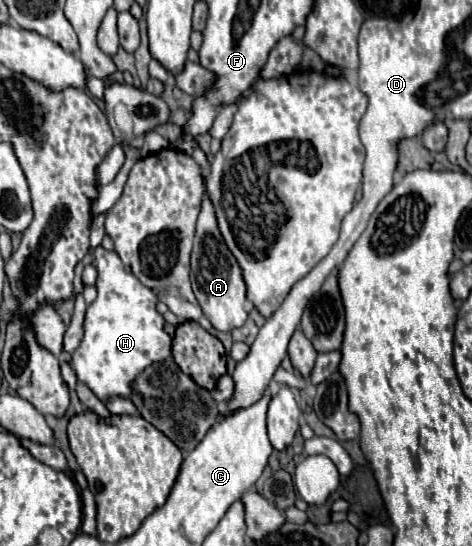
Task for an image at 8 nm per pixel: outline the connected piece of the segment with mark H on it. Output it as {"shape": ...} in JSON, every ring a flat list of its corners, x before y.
{"shape":[[99,246,95,250,97,262,97,298,87,306,85,336,71,356,71,368,77,380,91,388,91,392,107,404,111,398,129,398,133,382,151,364,163,362,171,356,171,336,165,332,165,320,157,312,157,296,143,286,133,274,125,272,123,262,115,252]]}

